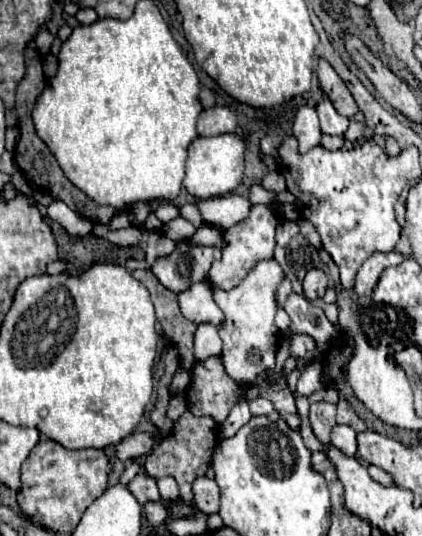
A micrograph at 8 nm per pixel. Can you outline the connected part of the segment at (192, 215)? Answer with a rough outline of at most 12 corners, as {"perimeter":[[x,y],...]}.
{"perimeter":[[185,204],[179,214],[193,226],[201,226],[197,204]]}

